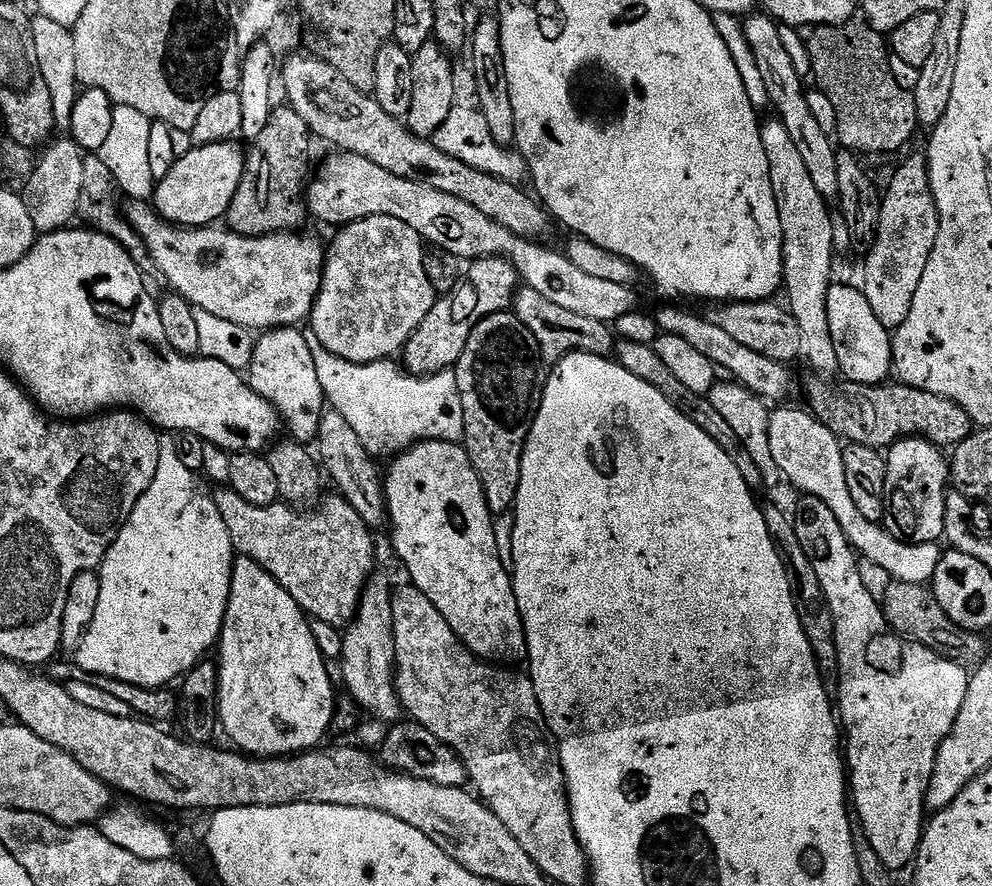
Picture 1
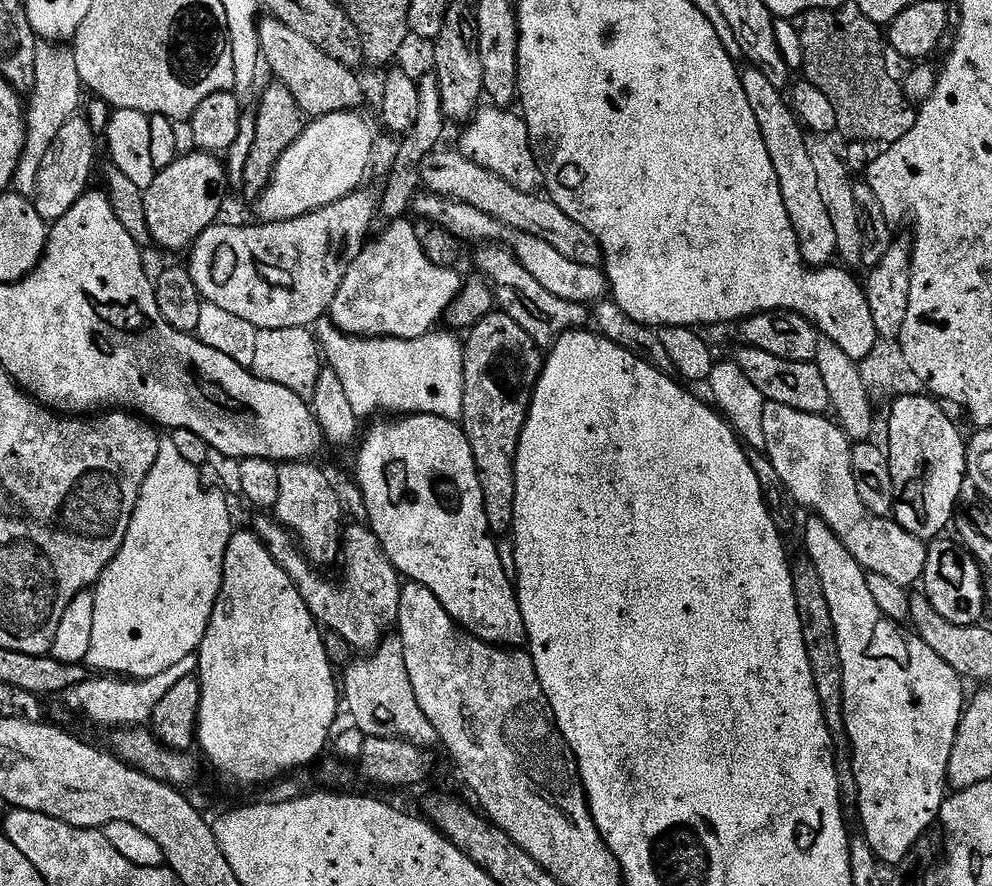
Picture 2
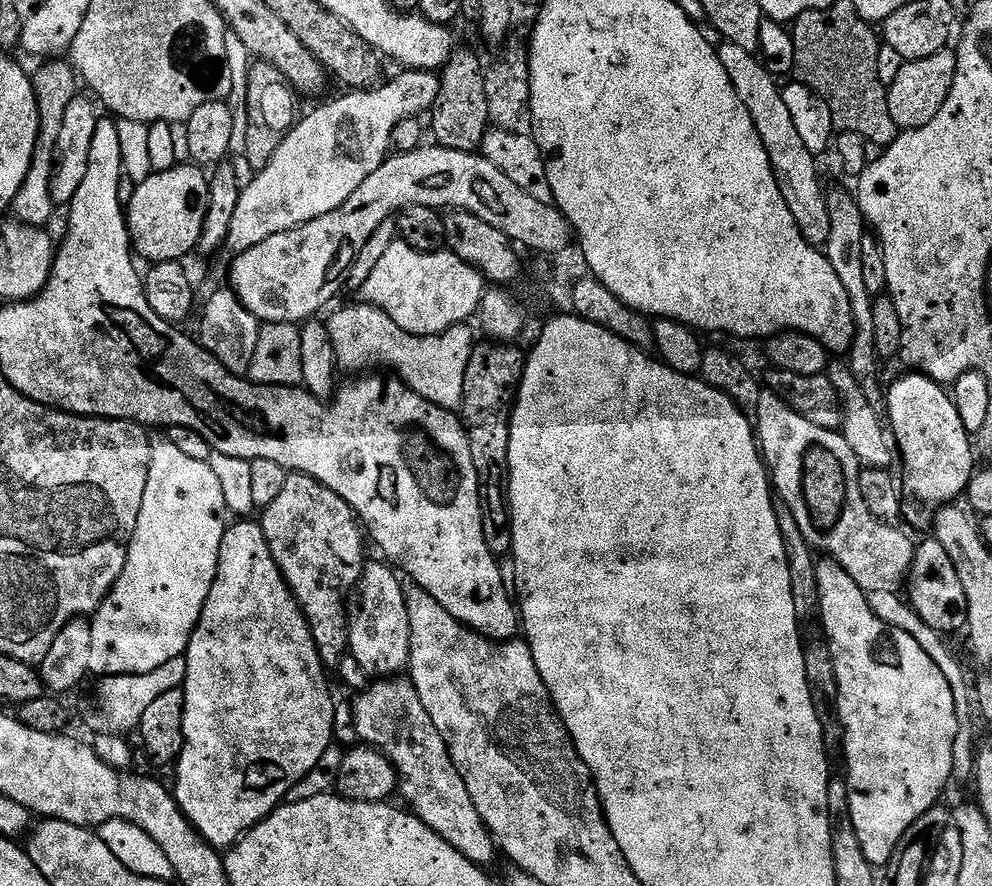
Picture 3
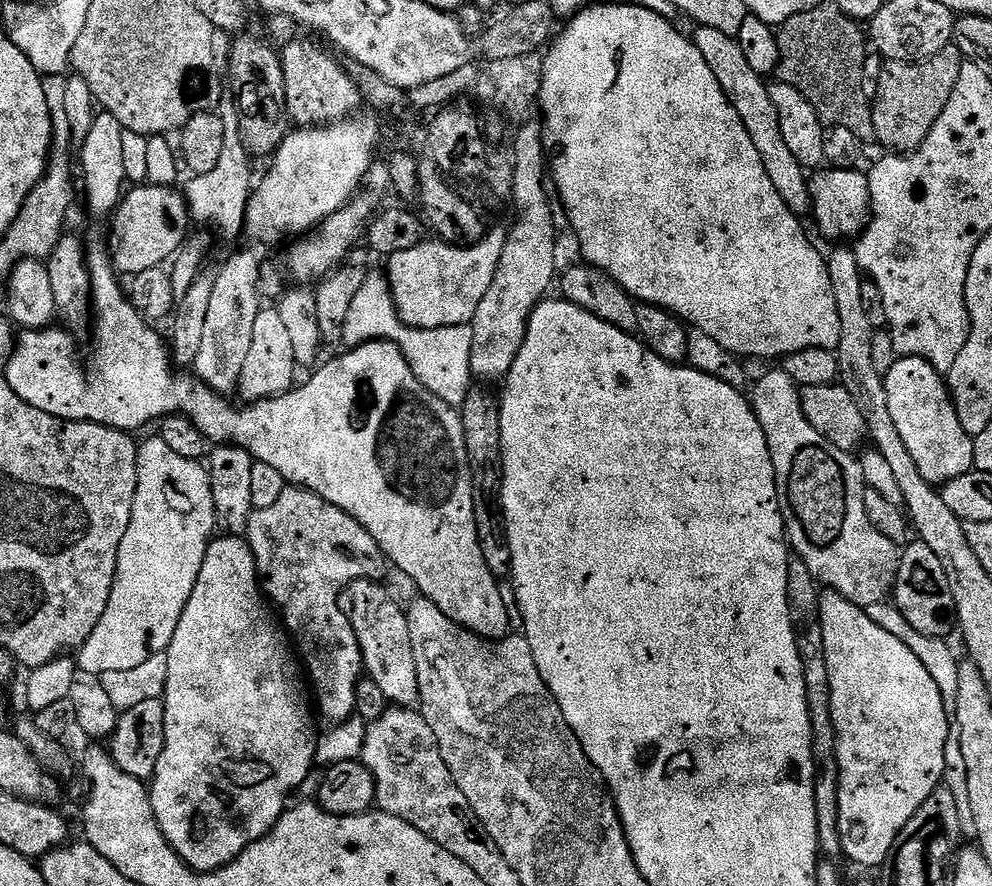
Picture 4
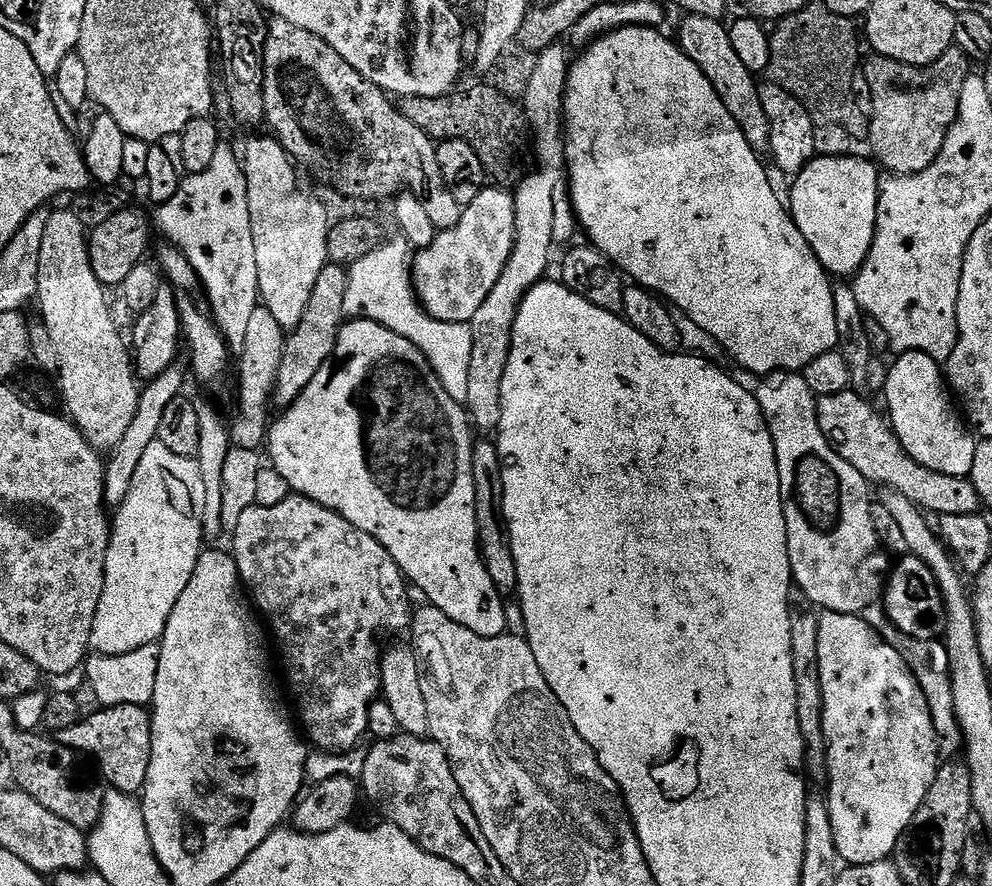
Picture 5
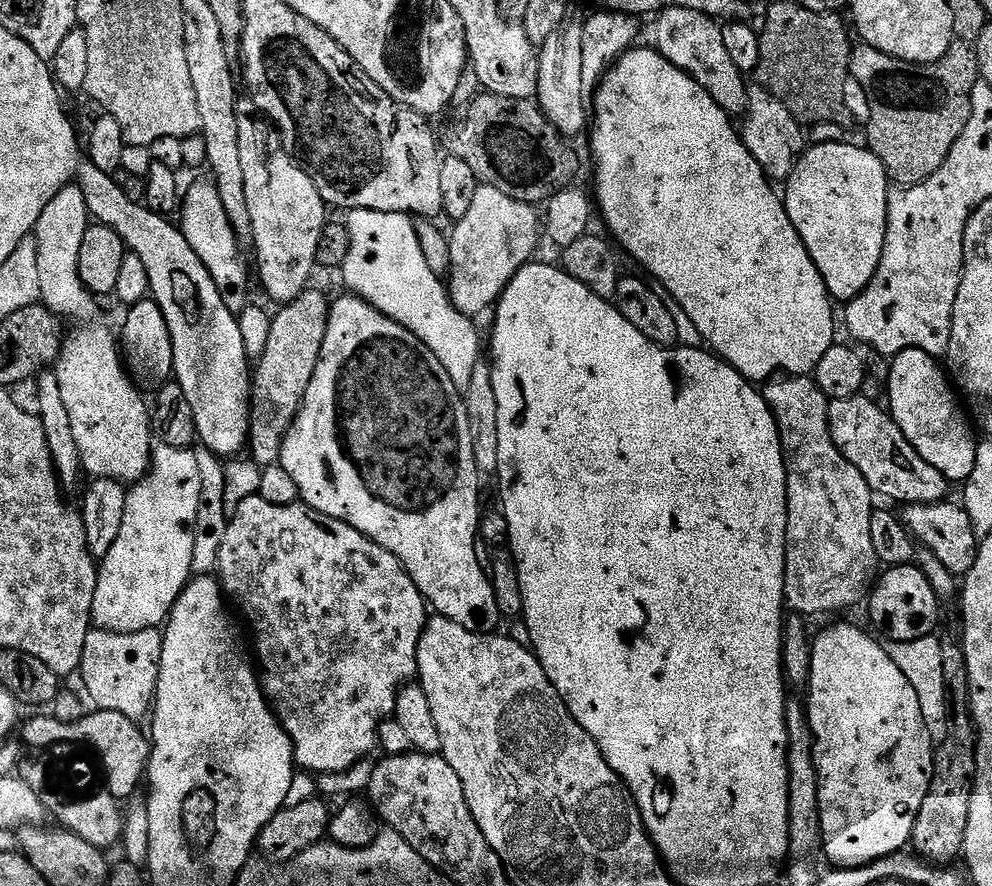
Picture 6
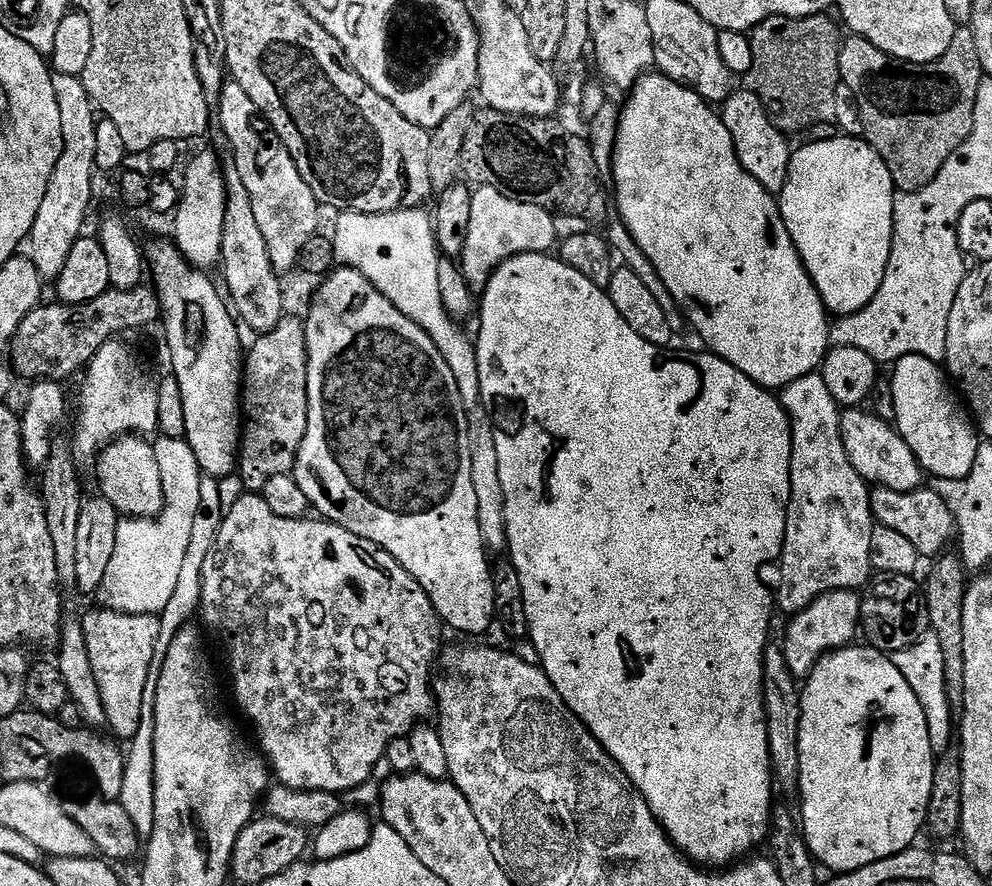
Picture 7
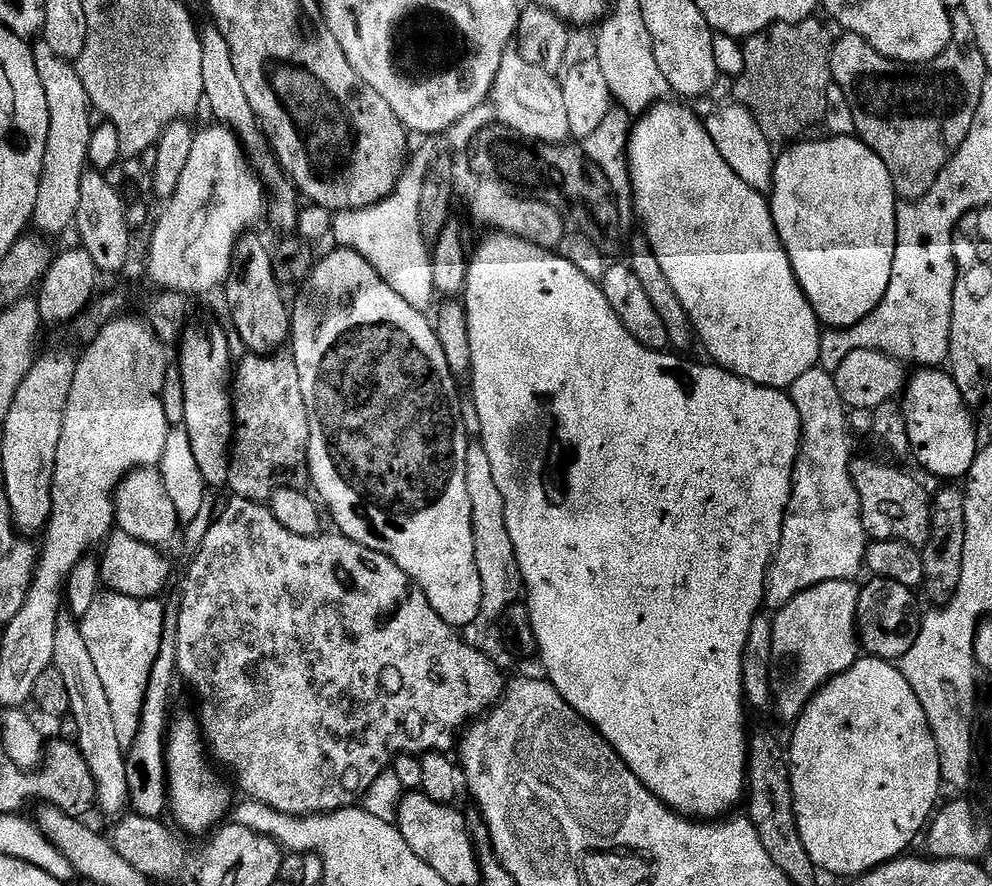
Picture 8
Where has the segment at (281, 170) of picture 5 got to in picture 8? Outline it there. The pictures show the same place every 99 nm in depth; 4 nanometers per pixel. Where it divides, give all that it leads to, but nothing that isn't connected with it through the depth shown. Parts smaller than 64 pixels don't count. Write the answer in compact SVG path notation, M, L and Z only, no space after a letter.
M208 26L208 29L199 33L202 56L202 90L204 91L204 104L217 116L221 125L227 126L236 133L244 151L256 170L257 176L266 185L270 193L270 203L266 208L267 223L281 228L284 234L292 234L297 231L301 201L291 180L284 175L284 169L280 167L280 161L276 159L268 137L264 135L264 129L260 127L258 118L254 114L254 106L246 98L242 82L238 73L234 71L234 58L230 58L230 50L226 46L226 38L221 34L219 27Z

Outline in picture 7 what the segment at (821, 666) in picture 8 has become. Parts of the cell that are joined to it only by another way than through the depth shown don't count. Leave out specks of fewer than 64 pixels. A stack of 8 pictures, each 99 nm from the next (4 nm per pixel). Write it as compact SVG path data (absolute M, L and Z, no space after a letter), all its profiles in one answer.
M838 590L830 594L822 594L806 610L795 613L784 632L782 647L786 666L790 666L792 675L806 678L814 670L814 666L828 652L836 652L839 648L849 647L852 640L861 631L860 602L862 596L859 591Z

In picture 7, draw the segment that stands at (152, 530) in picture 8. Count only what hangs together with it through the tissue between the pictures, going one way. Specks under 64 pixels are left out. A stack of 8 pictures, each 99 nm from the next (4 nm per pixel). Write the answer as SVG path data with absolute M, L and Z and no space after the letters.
M140 434L121 436L113 440L111 444L107 444L94 461L96 480L100 483L99 495L108 500L110 506L114 506L114 510L124 518L154 518L164 508L164 483L162 470L158 470L156 449L144 440L147 439Z

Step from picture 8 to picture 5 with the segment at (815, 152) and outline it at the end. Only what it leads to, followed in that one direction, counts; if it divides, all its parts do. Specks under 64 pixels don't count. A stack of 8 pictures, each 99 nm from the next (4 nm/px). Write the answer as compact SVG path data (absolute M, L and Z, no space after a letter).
M820 154L791 181L792 220L798 230L802 230L802 238L810 242L810 250L814 250L818 262L822 262L832 278L855 277L874 242L882 176L877 165L868 160L860 156Z

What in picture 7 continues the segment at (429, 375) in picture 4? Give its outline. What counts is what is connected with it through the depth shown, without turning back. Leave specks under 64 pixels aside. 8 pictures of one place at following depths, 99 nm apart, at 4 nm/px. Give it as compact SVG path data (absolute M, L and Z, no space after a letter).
M423 207L399 208L397 212L382 214L358 214L341 212L335 218L336 233L331 233L333 254L337 265L353 268L368 281L410 322L422 326L426 334L438 346L446 366L454 370L454 378L460 387L462 402L471 410L481 407L480 383L478 382L478 358L471 335L463 332L461 325L446 312L438 290L438 264L442 255L437 248L433 217Z

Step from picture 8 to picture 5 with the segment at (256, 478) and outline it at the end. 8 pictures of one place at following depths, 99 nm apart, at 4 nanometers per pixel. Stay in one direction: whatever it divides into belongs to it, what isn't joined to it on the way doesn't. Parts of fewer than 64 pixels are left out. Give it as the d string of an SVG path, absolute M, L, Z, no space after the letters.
M329 263L318 274L314 290L310 293L310 303L306 305L306 314L302 322L287 333L284 341L284 353L277 368L276 386L272 392L271 403L277 409L288 408L314 382L314 374L332 357L334 346L338 342L340 327L345 324L344 307L346 306L346 286L348 285L348 268L343 264Z

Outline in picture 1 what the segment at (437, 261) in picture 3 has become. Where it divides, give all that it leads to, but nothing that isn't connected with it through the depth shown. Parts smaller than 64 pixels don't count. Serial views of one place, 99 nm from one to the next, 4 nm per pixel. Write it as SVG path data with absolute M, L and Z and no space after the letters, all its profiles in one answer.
M400 214L361 216L341 228L344 229L326 252L324 281L312 308L310 325L316 331L317 338L325 344L325 349L343 350L350 354L351 359L361 362L383 360L403 349L438 299L438 291L428 273L428 260L424 257L426 240L421 230L409 224Z

